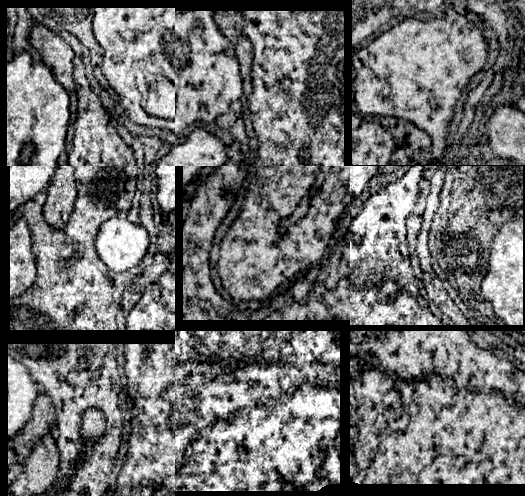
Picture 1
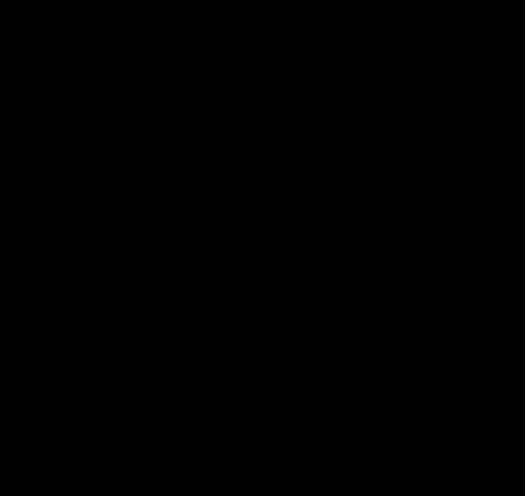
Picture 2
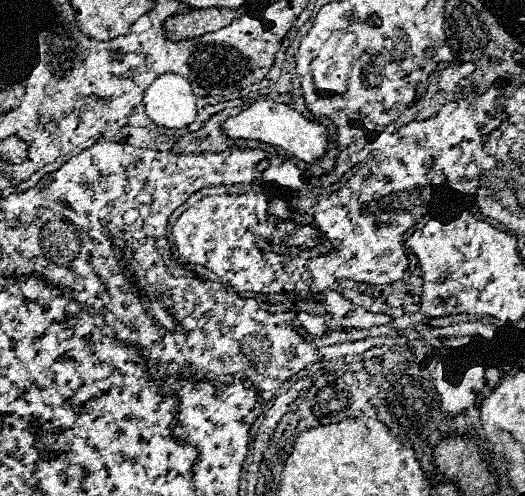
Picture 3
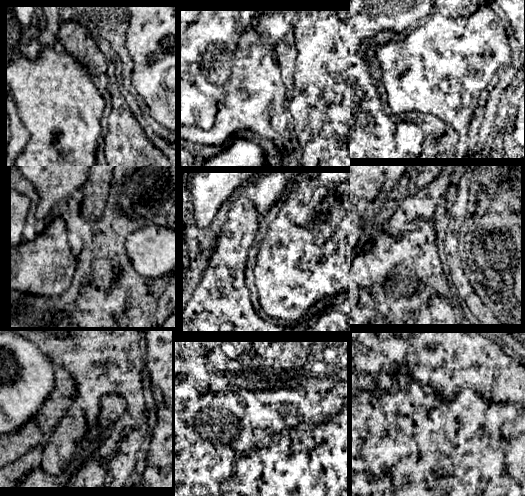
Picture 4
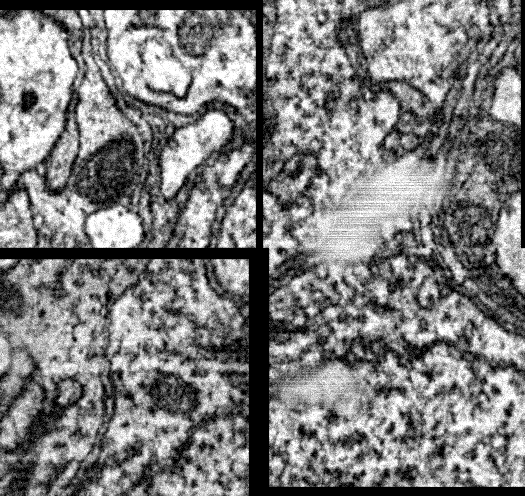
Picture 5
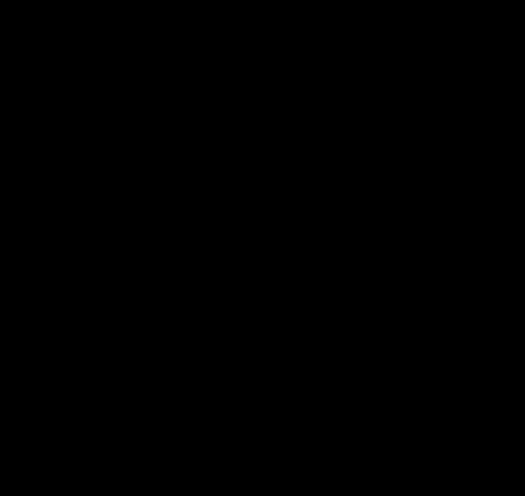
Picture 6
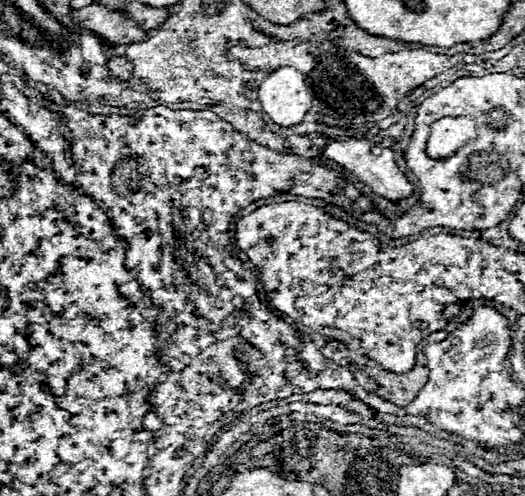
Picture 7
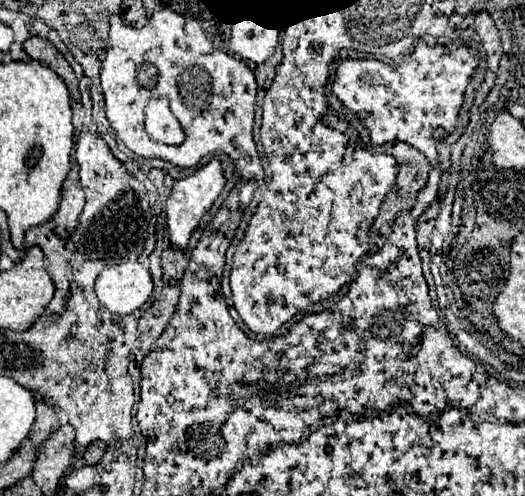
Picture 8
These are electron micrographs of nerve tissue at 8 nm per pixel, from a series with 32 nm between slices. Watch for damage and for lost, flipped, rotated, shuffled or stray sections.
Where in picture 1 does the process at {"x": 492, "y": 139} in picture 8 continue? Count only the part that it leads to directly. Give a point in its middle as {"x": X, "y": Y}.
{"x": 511, "y": 134}

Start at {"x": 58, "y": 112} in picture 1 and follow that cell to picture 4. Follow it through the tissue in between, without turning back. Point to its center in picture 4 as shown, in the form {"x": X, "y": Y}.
{"x": 54, "y": 96}

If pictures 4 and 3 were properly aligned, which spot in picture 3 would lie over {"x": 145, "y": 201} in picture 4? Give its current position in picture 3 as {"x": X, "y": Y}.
{"x": 210, "y": 70}

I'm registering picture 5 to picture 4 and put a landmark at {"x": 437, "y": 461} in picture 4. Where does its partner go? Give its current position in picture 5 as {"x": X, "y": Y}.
{"x": 408, "y": 432}

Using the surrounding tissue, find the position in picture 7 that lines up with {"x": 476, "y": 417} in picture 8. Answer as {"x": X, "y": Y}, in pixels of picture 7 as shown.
{"x": 150, "y": 445}

